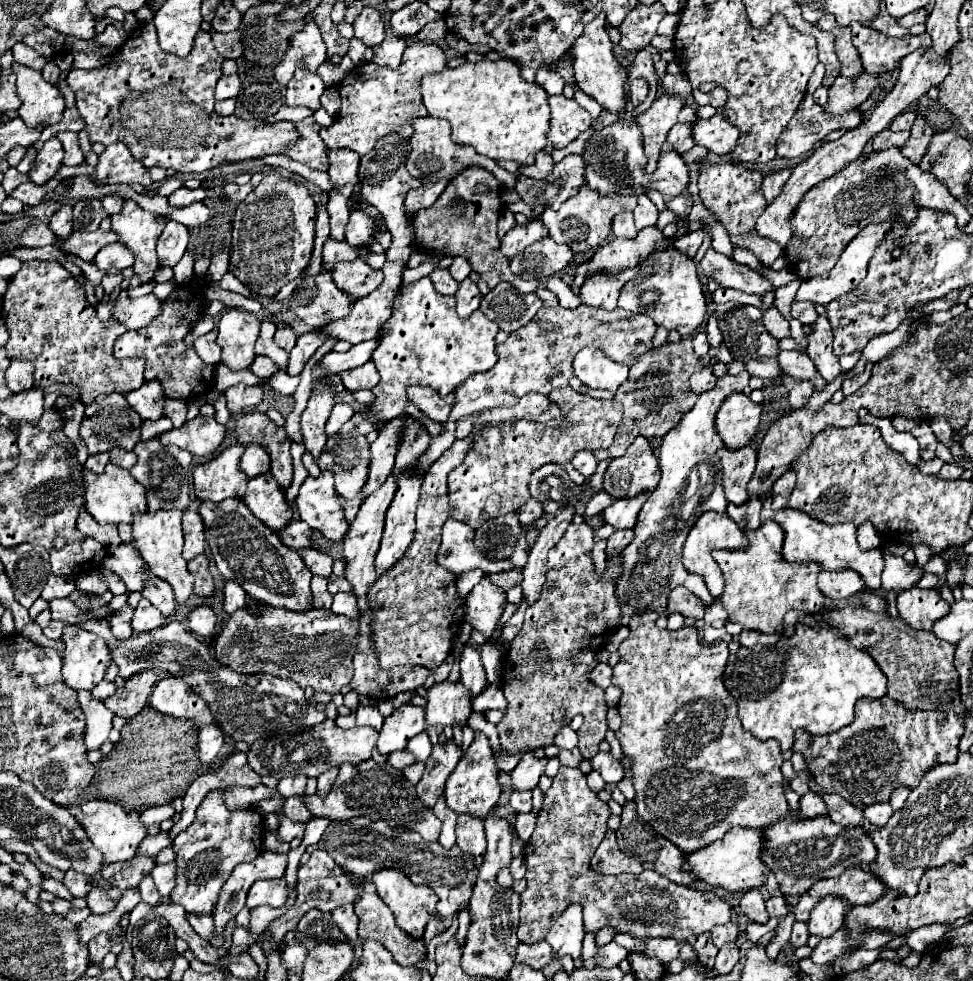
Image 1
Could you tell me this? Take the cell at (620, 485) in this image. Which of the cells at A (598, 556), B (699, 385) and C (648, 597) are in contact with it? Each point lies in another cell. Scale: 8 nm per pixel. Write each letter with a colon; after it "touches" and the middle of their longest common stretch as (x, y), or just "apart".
A: apart
B: apart
C: touches (657, 472)

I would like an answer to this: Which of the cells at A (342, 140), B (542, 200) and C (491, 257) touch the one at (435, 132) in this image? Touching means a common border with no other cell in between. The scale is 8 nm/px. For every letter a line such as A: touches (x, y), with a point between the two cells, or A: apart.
A: touches (412, 124)
B: touches (515, 181)
C: touches (487, 171)

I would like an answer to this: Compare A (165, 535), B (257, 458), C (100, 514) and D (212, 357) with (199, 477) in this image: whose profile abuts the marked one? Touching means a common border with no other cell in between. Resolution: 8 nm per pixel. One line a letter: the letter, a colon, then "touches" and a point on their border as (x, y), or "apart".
A: apart
B: touches (239, 463)
C: apart
D: apart

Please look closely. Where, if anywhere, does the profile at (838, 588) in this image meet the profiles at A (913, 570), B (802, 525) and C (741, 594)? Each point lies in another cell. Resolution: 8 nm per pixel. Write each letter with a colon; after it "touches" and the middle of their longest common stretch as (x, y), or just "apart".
A: apart
B: touches (848, 569)
C: touches (818, 586)

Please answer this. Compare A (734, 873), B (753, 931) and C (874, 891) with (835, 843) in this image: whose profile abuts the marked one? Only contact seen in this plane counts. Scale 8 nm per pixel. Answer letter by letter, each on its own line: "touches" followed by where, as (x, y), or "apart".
A: touches (761, 852)
B: apart
C: touches (830, 877)

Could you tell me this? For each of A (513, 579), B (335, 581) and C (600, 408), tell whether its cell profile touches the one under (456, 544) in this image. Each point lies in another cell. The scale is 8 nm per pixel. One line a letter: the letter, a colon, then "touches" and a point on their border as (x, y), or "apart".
A: touches (502, 572)
B: apart
C: touches (464, 523)

